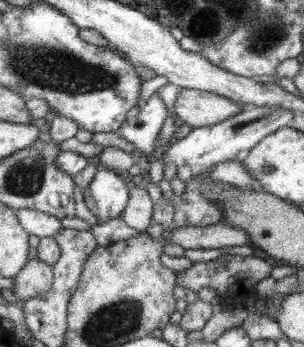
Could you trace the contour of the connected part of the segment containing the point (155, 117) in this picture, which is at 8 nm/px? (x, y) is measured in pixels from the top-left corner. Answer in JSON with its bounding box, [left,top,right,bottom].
[117,92,167,184]

